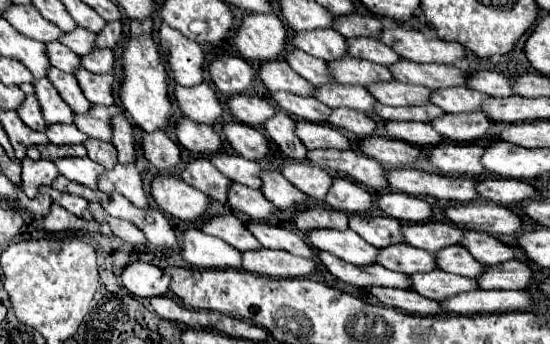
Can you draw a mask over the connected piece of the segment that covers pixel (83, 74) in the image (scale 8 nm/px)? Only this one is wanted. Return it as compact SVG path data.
M86 69L76 71L76 79L80 81L82 93L86 99L94 105L114 105L114 95L112 95L112 85L114 85L114 75L96 75Z

